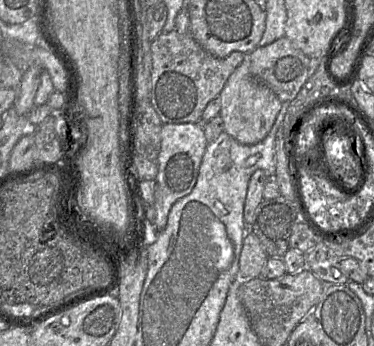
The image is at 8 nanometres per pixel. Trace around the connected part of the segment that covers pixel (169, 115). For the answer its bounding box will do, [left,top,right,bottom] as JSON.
[150,32,245,124]

